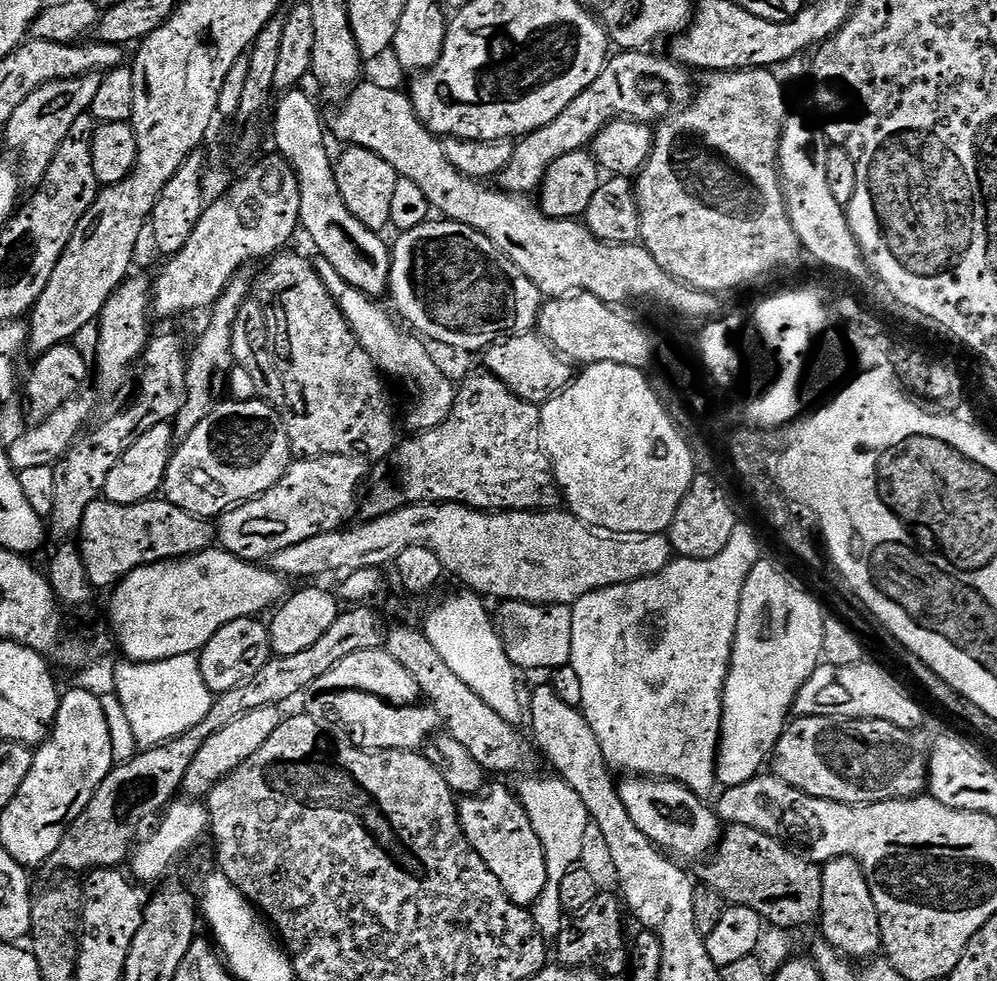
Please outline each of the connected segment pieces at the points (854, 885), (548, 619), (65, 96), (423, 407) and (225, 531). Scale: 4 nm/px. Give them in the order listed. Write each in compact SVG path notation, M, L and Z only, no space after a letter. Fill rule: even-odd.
M839 856L823 865L819 924L827 944L849 961L864 962L881 951L878 906L874 906L874 894L870 892L866 874L854 858Z
M506 600L494 608L494 623L504 643L506 658L521 673L539 668L555 670L571 665L570 637L574 630L571 604L531 604L521 600Z
M96 74L55 80L34 90L34 94L30 94L30 98L14 110L10 122L2 130L2 136L16 151L20 179L27 187L29 184L29 189L36 190L43 185L46 170L58 154L58 146L62 146L66 134L70 134L70 126L74 126L74 122L78 122L78 118L91 109L99 85L100 76Z
M323 258L315 261L316 273L322 278L327 292L334 298L336 304L343 312L352 333L359 340L359 344L370 354L373 361L380 370L400 379L412 382L410 394L412 400L412 413L407 418L407 424L412 432L419 434L438 427L449 416L455 400L456 388L451 384L449 378L443 374L441 368L434 362L424 343L417 335L401 332L396 326L397 321L388 316L387 312L377 304L375 299L365 295L351 287L330 262Z
M351 456L297 459L288 465L288 473L269 492L264 492L259 498L248 500L245 504L237 504L219 517L219 547L234 554L239 560L268 562L280 550L286 550L288 546L298 546L298 542L306 542L306 538L318 538L318 534L341 531L355 512L357 515L358 505L362 500L360 487L364 484L364 468L365 461Z

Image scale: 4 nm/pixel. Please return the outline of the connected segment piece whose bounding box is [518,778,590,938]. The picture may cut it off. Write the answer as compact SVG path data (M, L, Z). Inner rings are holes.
M551 779L524 780L521 782L520 788L518 787L520 804L526 810L530 822L534 826L534 834L538 834L546 854L546 870L548 871L546 890L542 890L538 902L531 909L532 921L545 938L559 936L566 927L560 883L562 878L566 878L568 871L581 863L580 855L584 852L584 839L588 836L588 828L590 832L588 811L586 806L582 806L582 798L578 798L578 794L574 794L574 790L565 780Z

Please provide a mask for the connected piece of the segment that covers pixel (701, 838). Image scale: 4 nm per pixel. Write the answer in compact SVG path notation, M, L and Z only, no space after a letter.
M624 778L618 784L622 806L626 806L626 814L634 821L634 826L646 834L657 848L673 857L685 856L688 860L703 861L720 843L722 821L711 807L708 808L703 799L694 795L685 784L677 784L675 780L653 780L651 778Z

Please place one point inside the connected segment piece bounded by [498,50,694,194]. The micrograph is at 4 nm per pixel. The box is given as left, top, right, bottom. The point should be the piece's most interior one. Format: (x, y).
(634, 84)

